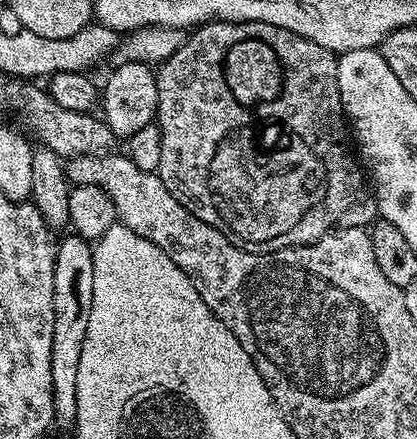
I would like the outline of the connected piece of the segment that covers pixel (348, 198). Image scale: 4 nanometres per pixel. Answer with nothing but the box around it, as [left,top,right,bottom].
[156,20,378,252]

